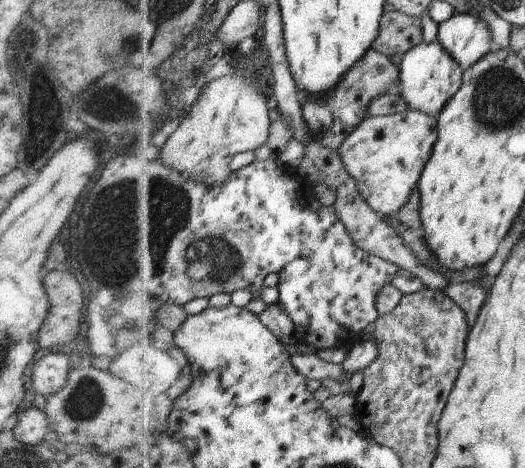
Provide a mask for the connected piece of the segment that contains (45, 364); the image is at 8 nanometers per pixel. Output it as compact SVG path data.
M48 354L33 367L32 380L35 390L43 396L51 396L65 386L73 362L69 354Z

